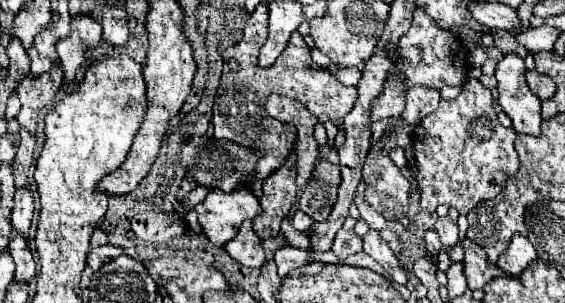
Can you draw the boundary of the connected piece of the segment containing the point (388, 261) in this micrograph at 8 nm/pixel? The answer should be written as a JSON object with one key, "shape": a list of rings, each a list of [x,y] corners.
{"shape":[[[369,230],[365,236],[363,236],[363,242],[365,242],[365,252],[377,260],[389,274],[391,278],[395,278],[395,282],[399,284],[407,284],[407,276],[405,272],[401,270],[399,266],[399,260],[393,256],[389,244],[381,238],[381,234],[377,230]]]}

